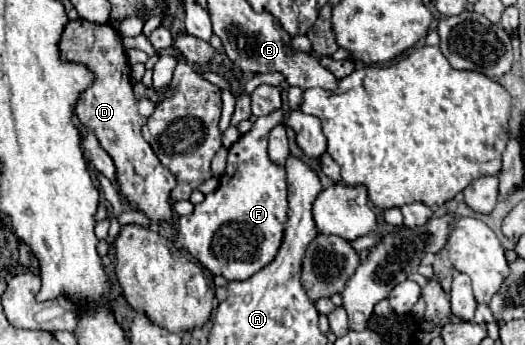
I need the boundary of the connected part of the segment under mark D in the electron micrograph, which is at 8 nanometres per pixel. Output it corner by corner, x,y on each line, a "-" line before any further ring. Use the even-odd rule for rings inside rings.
85,19
69,21
61,39
61,57
85,63
95,73
93,87
89,87
89,91
81,95
81,103
77,103
77,119
81,119
81,123
95,133
101,147
113,155
113,161
117,163
117,189
121,197
135,209
143,211
151,221
171,221
173,209
169,193
175,187
175,177
161,165
151,145
141,135
143,117
137,111
137,99
131,85
131,67
119,31
107,23
97,25

